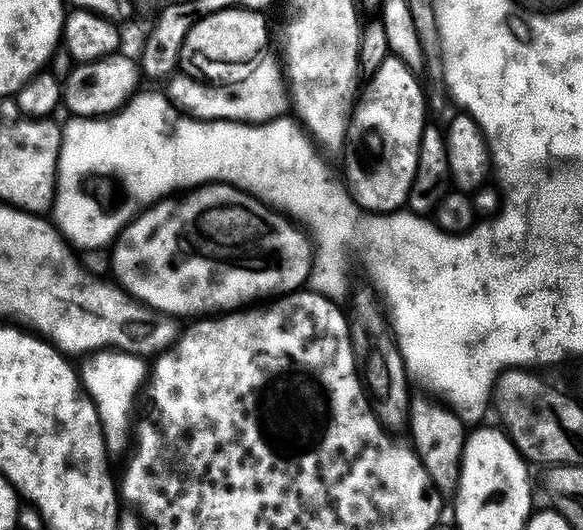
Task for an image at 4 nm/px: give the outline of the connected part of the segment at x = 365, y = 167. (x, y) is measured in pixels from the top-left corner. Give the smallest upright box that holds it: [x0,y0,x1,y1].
[350,57,429,214]

